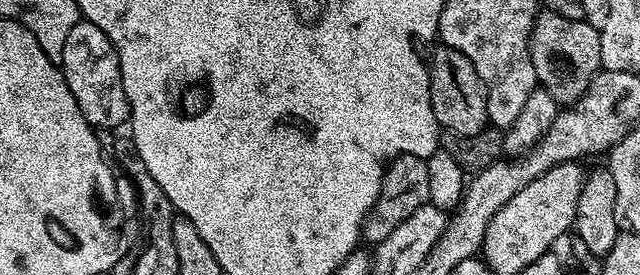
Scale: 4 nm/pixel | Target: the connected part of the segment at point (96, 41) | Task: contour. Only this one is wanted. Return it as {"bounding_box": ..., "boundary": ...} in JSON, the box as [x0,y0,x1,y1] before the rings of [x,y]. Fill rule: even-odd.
{"bounding_box":[59,19,130,130],"boundary":[[[81,19],[78,24],[72,28],[70,35],[66,35],[66,47],[62,47],[59,66],[64,71],[64,78],[82,111],[82,115],[88,120],[88,124],[97,130],[112,129],[115,125],[120,125],[129,120],[130,110],[126,91],[122,87],[122,71],[118,63],[116,49],[110,43],[110,39],[98,27],[94,27],[88,21]]]}

